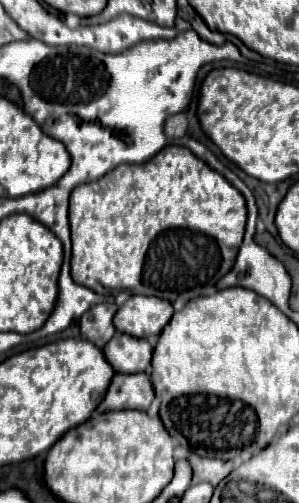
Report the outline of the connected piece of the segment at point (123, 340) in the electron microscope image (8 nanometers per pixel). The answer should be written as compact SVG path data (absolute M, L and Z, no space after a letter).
M117 332L103 348L103 354L115 372L147 372L151 366L153 346L147 340L135 340Z

